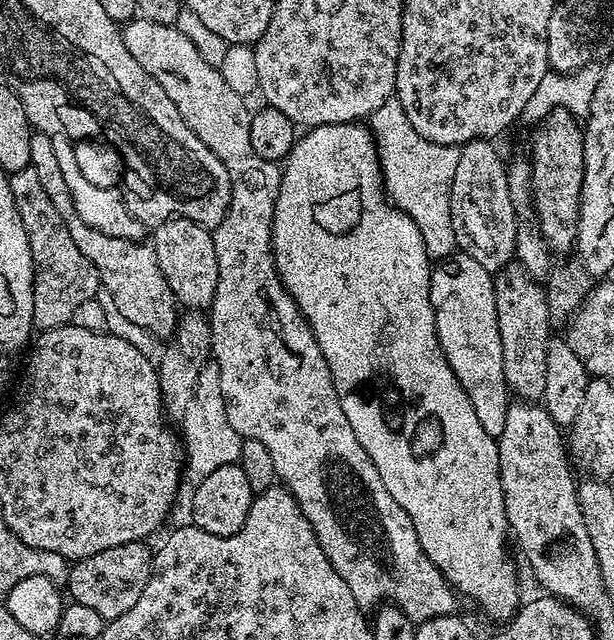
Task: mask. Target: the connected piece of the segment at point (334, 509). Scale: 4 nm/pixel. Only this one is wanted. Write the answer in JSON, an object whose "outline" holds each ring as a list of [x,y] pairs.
{"outline":[[[136,16],[122,27],[122,31],[125,48],[129,48],[133,60],[137,60],[137,64],[141,64],[141,68],[145,68],[145,72],[149,72],[149,76],[153,76],[153,80],[157,80],[157,84],[161,84],[161,88],[165,88],[165,96],[169,96],[169,100],[173,100],[177,112],[181,112],[181,120],[185,120],[185,124],[194,132],[197,140],[201,140],[201,144],[205,144],[205,148],[209,148],[209,152],[213,152],[213,156],[217,156],[217,160],[221,160],[221,164],[225,164],[225,172],[229,172],[231,203],[225,212],[225,220],[221,220],[219,227],[213,231],[215,251],[217,252],[217,292],[213,296],[213,304],[209,311],[211,326],[210,357],[219,365],[221,372],[221,392],[225,396],[225,412],[229,416],[229,424],[233,424],[233,428],[239,433],[240,438],[261,440],[261,444],[265,444],[265,448],[269,448],[269,456],[273,456],[276,479],[286,486],[289,493],[297,500],[305,520],[309,520],[309,524],[317,536],[317,544],[321,544],[321,552],[325,552],[325,556],[329,556],[329,564],[333,564],[333,568],[337,568],[337,576],[341,576],[341,580],[345,580],[345,584],[349,584],[349,592],[353,592],[353,600],[357,600],[359,606],[375,608],[380,604],[387,603],[401,608],[401,612],[405,612],[405,616],[409,616],[412,622],[416,624],[426,622],[428,618],[455,614],[457,610],[455,608],[456,591],[448,582],[446,576],[433,564],[433,560],[429,560],[429,556],[425,556],[425,552],[417,540],[413,520],[409,520],[405,508],[401,508],[401,504],[397,504],[397,500],[393,500],[393,496],[389,496],[389,488],[385,488],[385,484],[381,480],[381,472],[377,472],[373,460],[369,460],[369,452],[365,452],[365,448],[361,448],[357,436],[353,436],[353,428],[349,428],[349,420],[345,420],[345,412],[341,412],[341,404],[337,396],[337,388],[331,379],[329,364],[325,364],[325,356],[321,352],[309,324],[297,308],[293,296],[284,288],[283,281],[279,278],[279,273],[275,267],[275,254],[271,251],[271,217],[275,211],[277,192],[283,176],[276,163],[261,160],[261,156],[257,156],[257,152],[253,152],[253,143],[249,141],[249,124],[251,123],[252,111],[247,110],[246,104],[243,103],[246,102],[244,95],[233,92],[233,88],[229,88],[229,84],[225,84],[225,76],[221,76],[219,67],[209,64],[197,50],[197,44],[179,31],[175,24],[166,26]]]}

